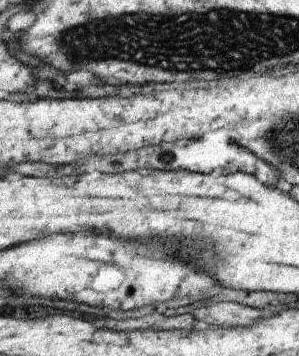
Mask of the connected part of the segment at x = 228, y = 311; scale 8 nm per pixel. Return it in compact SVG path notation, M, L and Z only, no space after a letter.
M217 303L209 307L201 307L197 311L197 317L201 321L213 323L213 325L223 325L223 327L247 327L255 323L261 317L259 309L251 309L239 303Z

